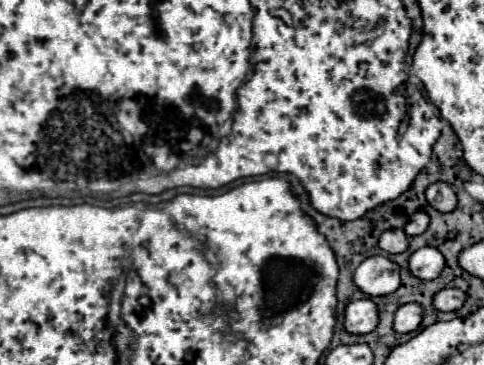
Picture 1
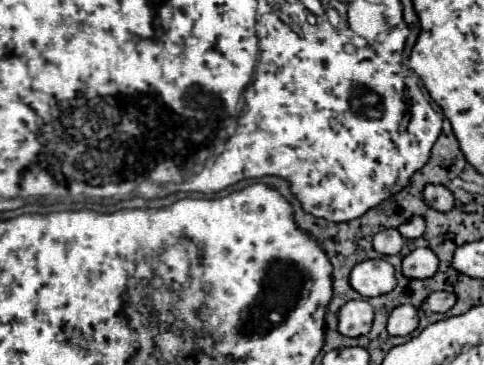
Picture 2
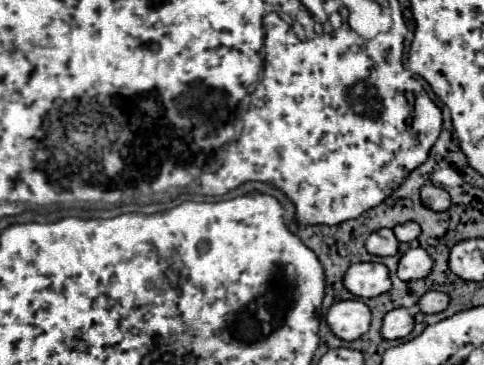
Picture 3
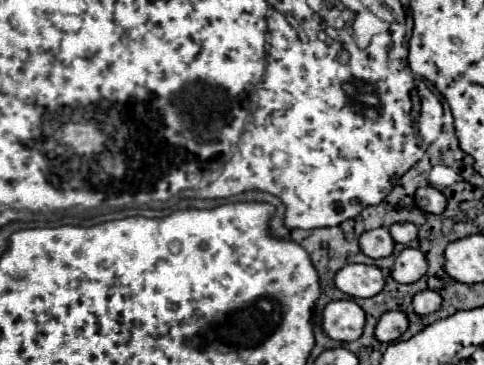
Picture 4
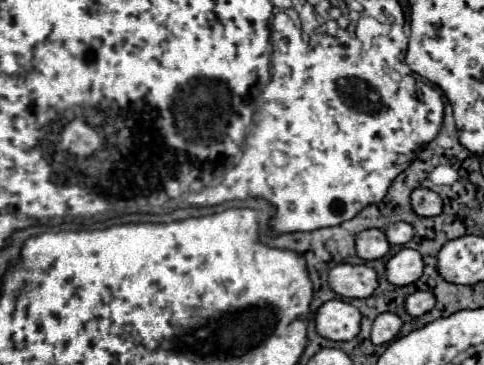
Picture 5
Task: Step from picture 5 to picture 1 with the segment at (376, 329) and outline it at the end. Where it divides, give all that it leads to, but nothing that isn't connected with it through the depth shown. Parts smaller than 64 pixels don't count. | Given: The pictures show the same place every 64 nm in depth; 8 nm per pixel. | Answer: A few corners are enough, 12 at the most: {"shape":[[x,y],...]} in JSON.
{"shape":[[404,304],[394,314],[394,332],[408,334],[420,326],[418,304]]}

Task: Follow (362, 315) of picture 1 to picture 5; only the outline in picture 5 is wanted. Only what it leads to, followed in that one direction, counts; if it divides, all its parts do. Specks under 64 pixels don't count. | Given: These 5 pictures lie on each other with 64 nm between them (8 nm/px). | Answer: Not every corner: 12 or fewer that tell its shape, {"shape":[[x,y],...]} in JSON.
{"shape":[[324,302],[316,332],[328,340],[352,340],[360,312],[344,302]]}

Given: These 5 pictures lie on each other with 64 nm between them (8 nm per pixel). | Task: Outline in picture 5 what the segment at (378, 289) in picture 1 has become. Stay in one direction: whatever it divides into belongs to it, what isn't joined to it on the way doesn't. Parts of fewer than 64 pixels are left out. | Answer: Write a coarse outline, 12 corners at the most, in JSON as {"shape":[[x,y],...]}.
{"shape":[[338,264],[328,286],[342,298],[368,298],[378,280],[366,264]]}

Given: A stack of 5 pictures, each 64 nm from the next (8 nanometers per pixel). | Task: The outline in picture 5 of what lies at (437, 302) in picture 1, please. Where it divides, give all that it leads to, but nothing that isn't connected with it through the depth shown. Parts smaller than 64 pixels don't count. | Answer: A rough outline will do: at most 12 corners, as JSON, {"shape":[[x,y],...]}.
{"shape":[[414,292],[406,298],[406,312],[422,316],[436,304],[432,292]]}

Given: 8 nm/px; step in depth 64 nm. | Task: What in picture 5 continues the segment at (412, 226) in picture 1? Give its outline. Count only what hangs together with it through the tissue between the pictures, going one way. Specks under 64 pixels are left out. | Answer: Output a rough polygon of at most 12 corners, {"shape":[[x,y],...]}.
{"shape":[[396,222],[384,230],[388,242],[406,244],[412,240],[414,228]]}

